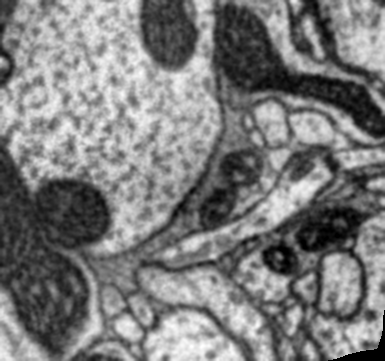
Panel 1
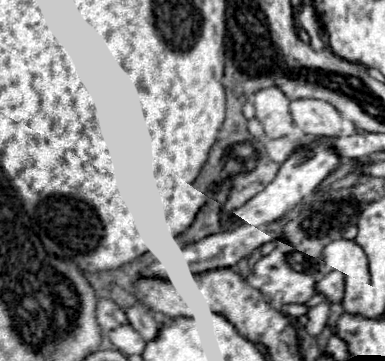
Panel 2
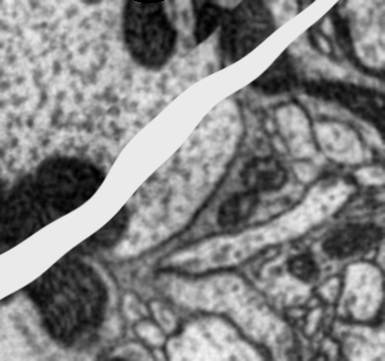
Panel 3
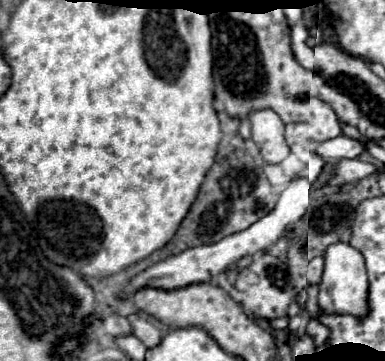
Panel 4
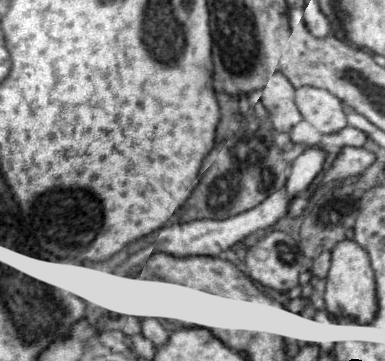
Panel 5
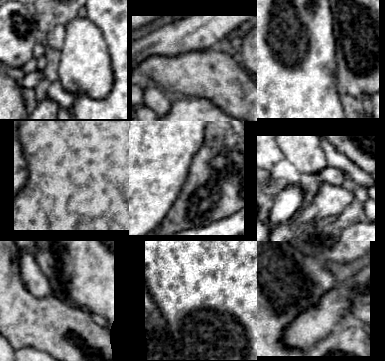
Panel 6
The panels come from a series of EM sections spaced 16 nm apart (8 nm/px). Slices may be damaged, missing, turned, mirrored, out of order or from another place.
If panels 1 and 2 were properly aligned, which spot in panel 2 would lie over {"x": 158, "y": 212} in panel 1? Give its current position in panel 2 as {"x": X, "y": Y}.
{"x": 179, "y": 213}

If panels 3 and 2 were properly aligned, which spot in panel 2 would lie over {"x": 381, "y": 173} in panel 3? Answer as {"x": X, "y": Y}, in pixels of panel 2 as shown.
{"x": 361, "y": 144}

